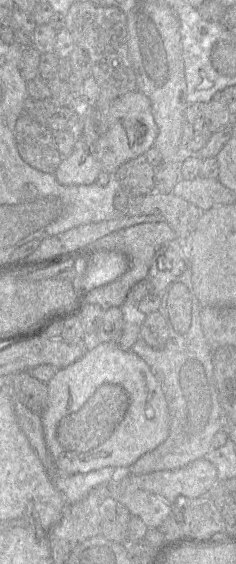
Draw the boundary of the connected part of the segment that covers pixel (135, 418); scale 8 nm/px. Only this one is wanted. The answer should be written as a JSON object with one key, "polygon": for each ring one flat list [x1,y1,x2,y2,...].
{"polygon":[[115,341,102,342,69,366,56,370,52,379,47,383,47,404,41,413,42,429,45,443,51,454,59,475,86,473,103,467,128,468,143,454,155,449,166,440,169,434,170,415,164,392,147,363,132,350,122,350]]}

